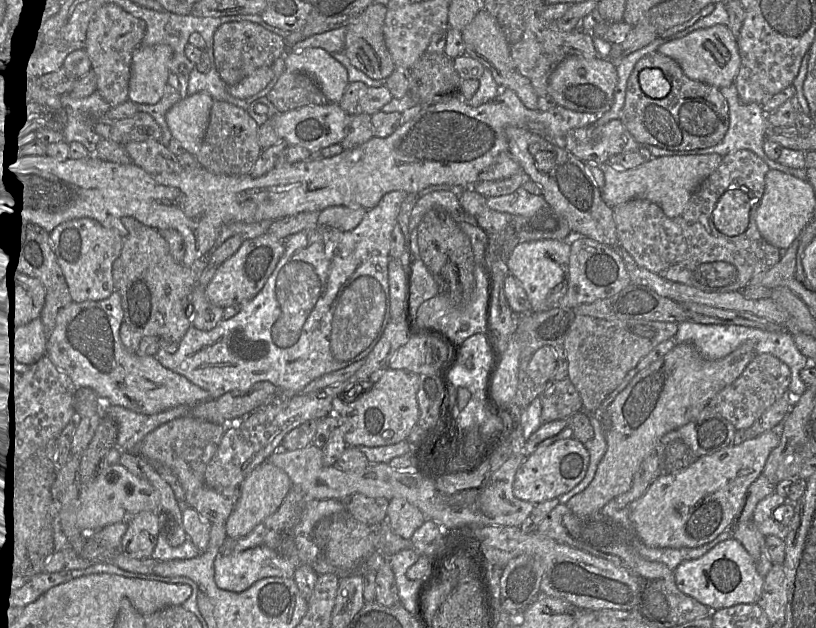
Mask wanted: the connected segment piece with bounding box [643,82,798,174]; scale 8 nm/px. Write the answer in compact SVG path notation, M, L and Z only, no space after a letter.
M735 82L727 87L719 88L722 95L726 98L729 105L729 128L720 143L715 146L695 149L695 150L668 150L664 148L659 148L652 145L643 145L651 153L652 157L661 157L661 156L692 156L692 155L705 155L711 153L718 153L722 156L727 155L733 151L739 149L749 149L761 157L770 169L776 169L783 171L785 173L792 174L792 169L798 169L794 167L786 166L777 160L773 160L767 156L763 149L764 141L766 140L765 136L767 130L770 127L770 124L767 120L767 113L762 108L762 105L757 103L744 103L741 101Z

